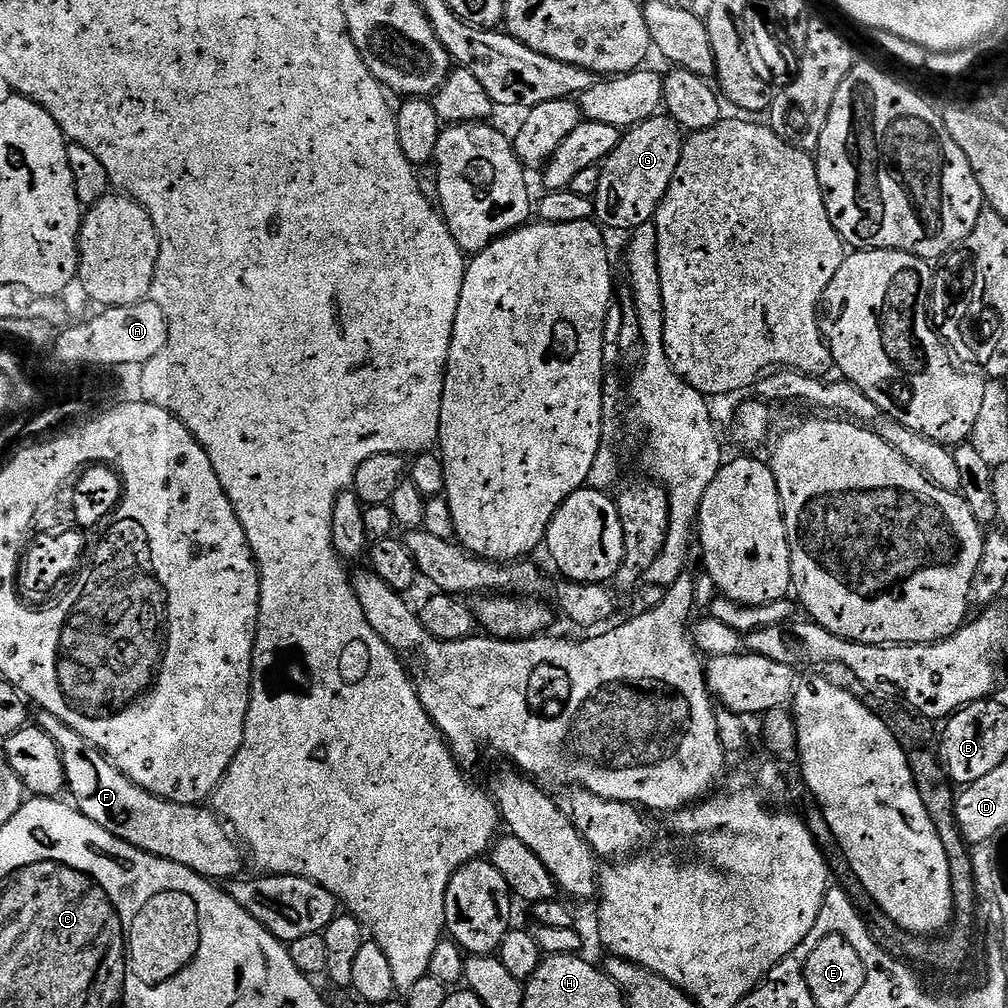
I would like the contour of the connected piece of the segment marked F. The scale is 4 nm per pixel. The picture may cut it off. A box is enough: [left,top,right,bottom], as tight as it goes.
[38,712,241,882]

